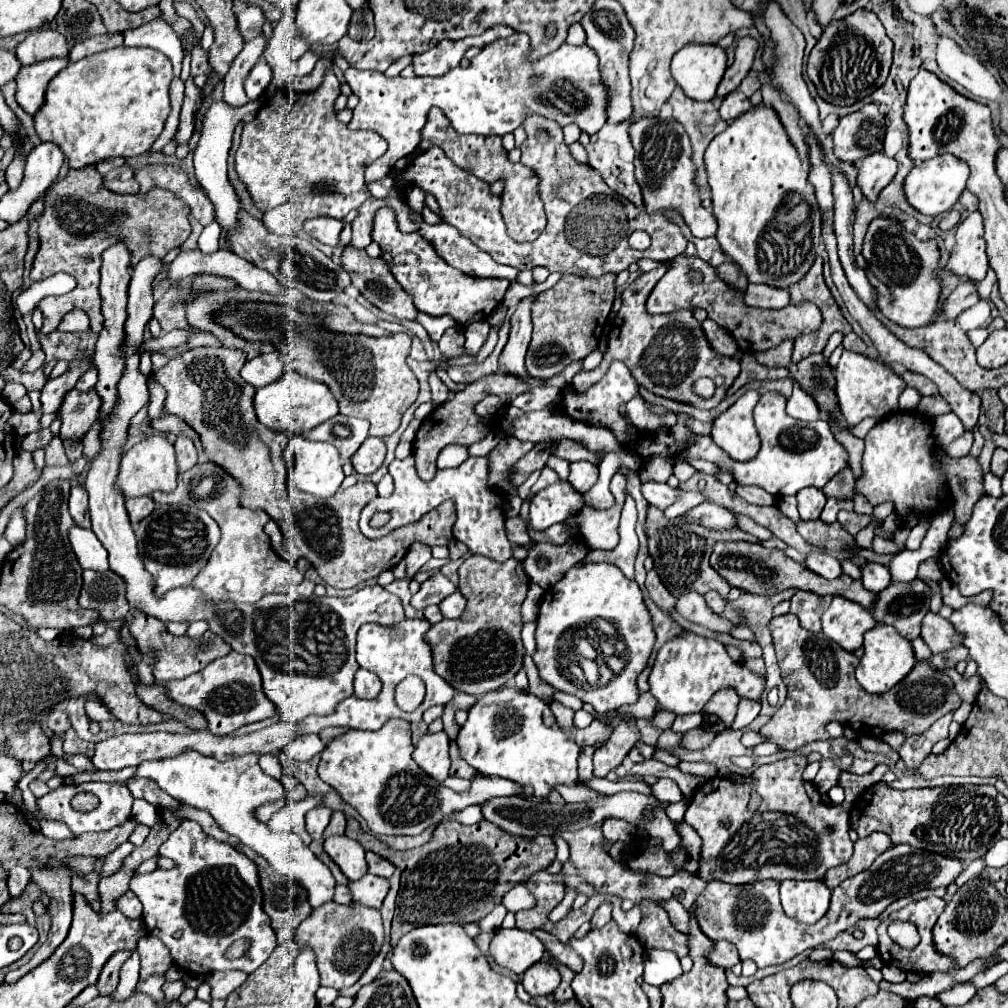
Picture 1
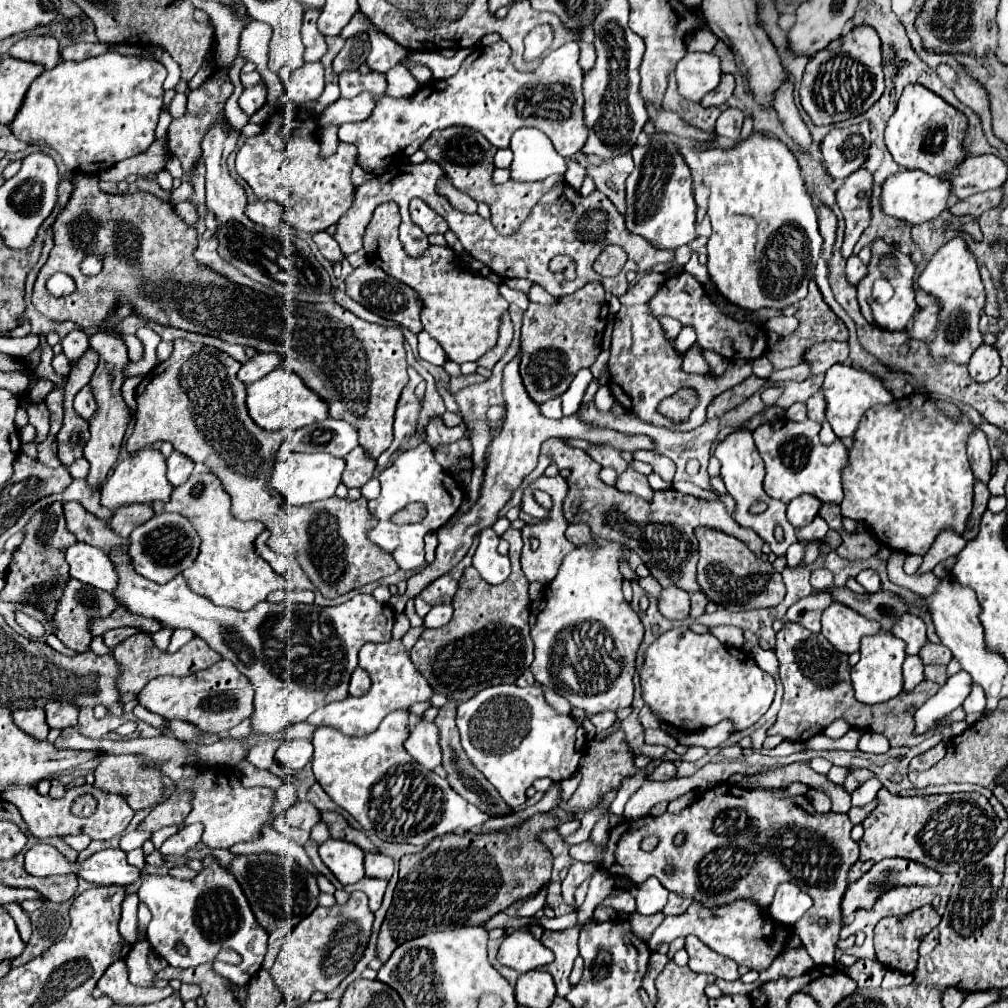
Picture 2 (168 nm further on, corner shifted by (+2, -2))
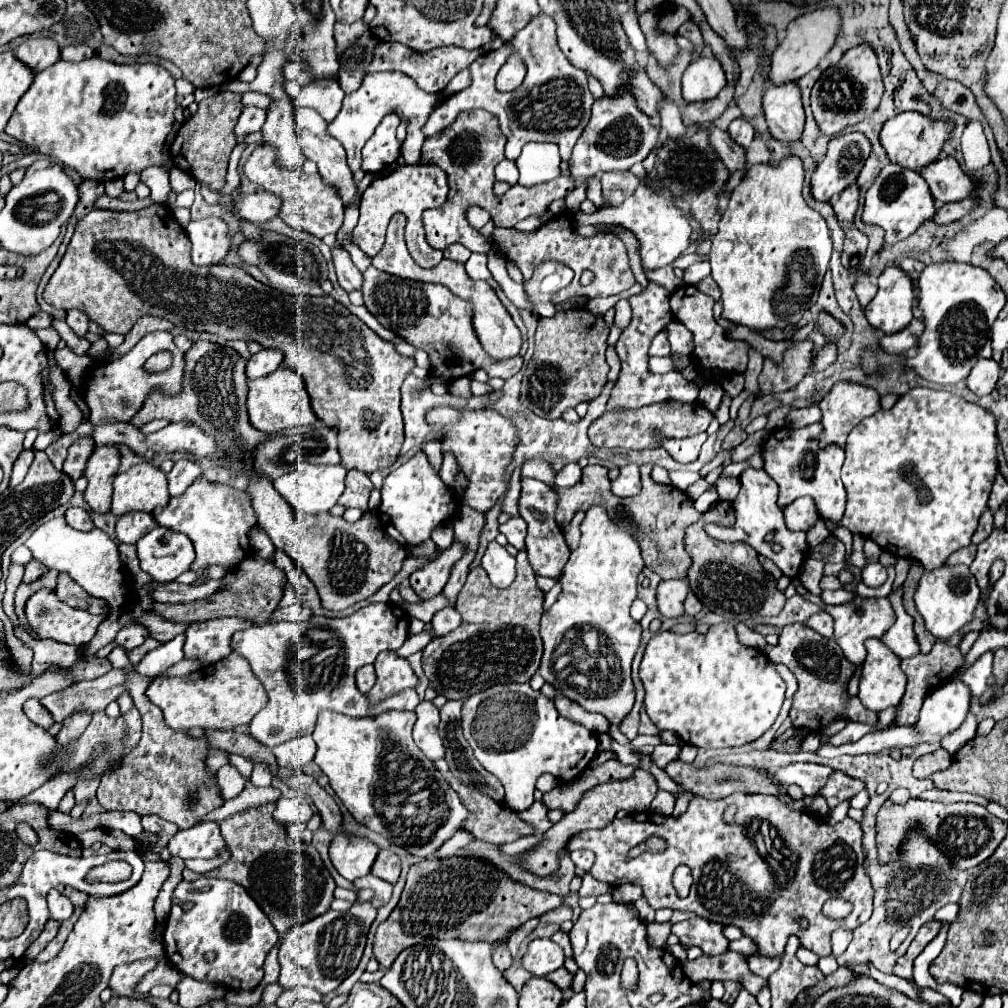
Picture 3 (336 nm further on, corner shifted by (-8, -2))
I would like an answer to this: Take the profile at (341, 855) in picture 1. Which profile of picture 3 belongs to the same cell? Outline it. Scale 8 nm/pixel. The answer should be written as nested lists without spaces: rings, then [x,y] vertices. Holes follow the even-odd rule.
[[[336,834],[330,844],[330,860],[346,880],[354,882],[370,874],[378,850],[380,848],[366,838]]]

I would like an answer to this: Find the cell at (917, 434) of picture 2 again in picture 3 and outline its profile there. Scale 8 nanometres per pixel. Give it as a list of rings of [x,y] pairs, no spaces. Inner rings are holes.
[[[912,388],[890,410],[878,410],[876,414],[864,418],[850,432],[844,450],[846,450],[846,460],[844,460],[844,466],[842,466],[842,482],[844,482],[844,488],[848,492],[848,504],[846,504],[846,512],[844,512],[842,520],[840,520],[840,524],[846,526],[852,534],[862,534],[862,536],[874,540],[882,550],[888,550],[892,554],[896,552],[896,556],[916,558],[916,560],[920,560],[920,564],[926,570],[940,568],[952,552],[956,552],[958,548],[970,544],[970,538],[972,538],[972,534],[978,528],[978,518],[980,518],[982,510],[986,508],[990,486],[992,486],[994,476],[998,472],[998,460],[996,460],[996,422],[994,422],[994,416],[986,408],[976,406],[976,404],[972,404],[972,402],[968,402],[968,400],[964,400],[960,396],[954,396],[950,392],[944,392],[944,390],[938,392],[938,390],[930,390],[930,388]]]

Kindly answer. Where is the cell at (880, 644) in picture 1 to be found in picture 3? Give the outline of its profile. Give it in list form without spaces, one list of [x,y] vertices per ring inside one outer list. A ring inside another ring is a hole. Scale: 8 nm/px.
[[[868,638],[866,650],[868,650],[868,656],[864,660],[864,668],[862,668],[862,676],[860,676],[858,698],[862,700],[862,704],[868,710],[876,710],[876,712],[900,704],[900,700],[906,692],[906,674],[900,668],[900,658],[896,658],[896,654],[880,638]]]

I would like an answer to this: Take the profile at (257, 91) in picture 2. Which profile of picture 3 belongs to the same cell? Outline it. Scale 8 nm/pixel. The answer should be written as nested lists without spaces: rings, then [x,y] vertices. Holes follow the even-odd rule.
[[[244,106],[238,124],[236,124],[236,136],[242,134],[252,134],[256,130],[260,130],[264,126],[266,120],[266,110],[258,108],[258,106]]]

